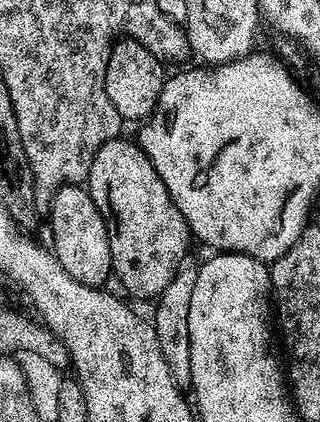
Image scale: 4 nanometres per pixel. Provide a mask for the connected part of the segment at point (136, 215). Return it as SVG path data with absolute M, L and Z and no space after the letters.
M125 137L113 138L92 160L92 168L88 179L88 189L100 216L104 216L104 224L108 228L108 240L110 241L110 269L113 277L130 294L138 298L157 299L183 262L187 261L186 249L192 243L190 227L187 226L185 218L176 208L174 198L164 188L164 180L152 168L152 160L138 145L137 141L125 142Z

